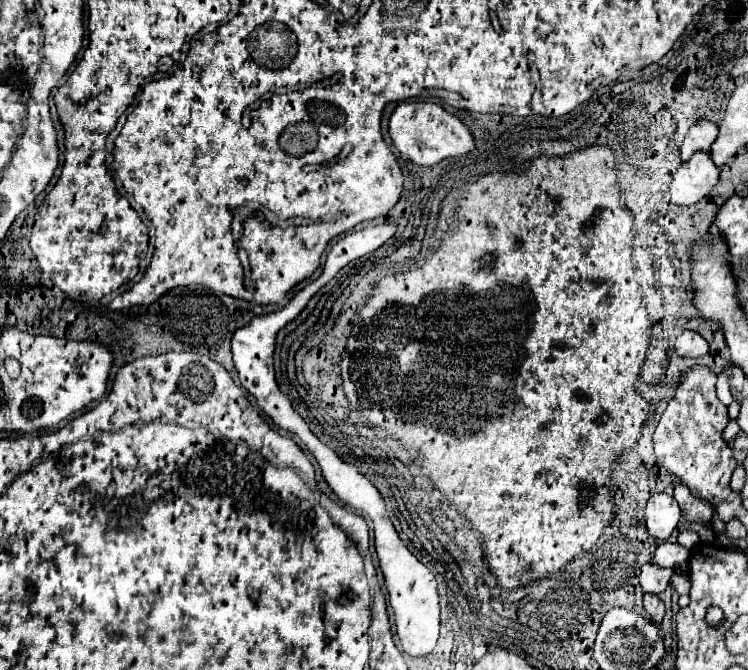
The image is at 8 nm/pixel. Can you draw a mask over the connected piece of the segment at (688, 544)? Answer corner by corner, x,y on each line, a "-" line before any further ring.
679,529
677,542
689,550
700,543
698,534
690,529

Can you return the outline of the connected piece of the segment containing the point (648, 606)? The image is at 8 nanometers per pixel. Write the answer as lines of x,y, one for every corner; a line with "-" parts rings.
645,595
643,597
643,601
645,601
645,613
647,613
647,617
653,621
653,623
661,623
663,621
663,615
665,615
665,605
663,605
663,601
657,597
657,595

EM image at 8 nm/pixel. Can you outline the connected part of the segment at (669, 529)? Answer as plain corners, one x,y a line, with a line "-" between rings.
659,493
649,499
645,509
645,519
647,519
647,531
651,537
661,541
671,537
671,533
677,529
679,517
681,515
679,515
677,501
671,495

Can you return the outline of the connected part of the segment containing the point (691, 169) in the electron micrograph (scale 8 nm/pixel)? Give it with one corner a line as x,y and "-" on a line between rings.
697,153
689,159
689,163
683,163
679,167
679,171
675,173
673,177
673,183
671,183
671,201
679,207
689,207
689,205
695,205
699,203
705,195
709,195
709,191
717,185
719,181
719,171
715,167
715,163
711,161
709,153

